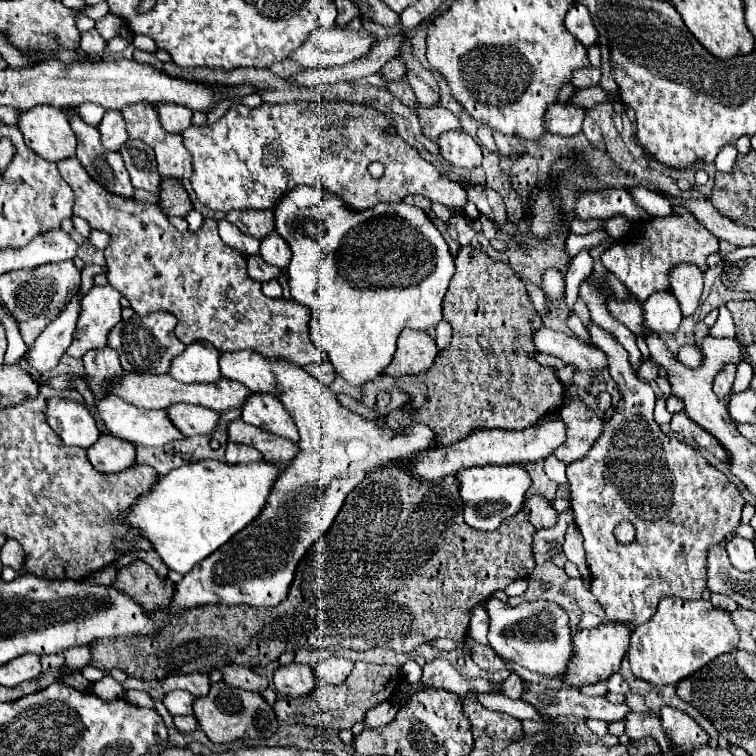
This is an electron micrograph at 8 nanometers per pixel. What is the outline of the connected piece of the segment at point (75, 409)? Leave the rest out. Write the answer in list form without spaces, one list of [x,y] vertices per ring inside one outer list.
[[[52,398],[48,400],[46,418],[50,428],[68,446],[90,448],[100,436],[100,430],[96,428],[94,418],[90,418],[88,408],[80,402]]]

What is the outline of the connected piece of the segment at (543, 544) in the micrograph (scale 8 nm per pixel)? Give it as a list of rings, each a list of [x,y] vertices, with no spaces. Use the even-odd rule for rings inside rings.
[[[566,510],[558,516],[556,526],[548,528],[548,530],[538,530],[534,534],[534,558],[536,564],[544,564],[548,560],[554,558],[554,554],[558,554],[562,550],[564,544],[564,534],[568,524],[574,520],[572,510]]]

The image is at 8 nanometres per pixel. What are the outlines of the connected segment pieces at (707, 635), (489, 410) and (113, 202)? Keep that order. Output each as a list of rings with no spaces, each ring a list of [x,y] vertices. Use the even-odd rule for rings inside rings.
[[[662,598],[656,614],[634,628],[628,660],[632,674],[650,684],[678,684],[682,678],[700,670],[704,664],[738,646],[740,634],[730,612],[712,606],[708,600]]]
[[[472,246],[460,248],[454,262],[456,272],[442,302],[444,320],[452,324],[454,338],[450,342],[450,348],[440,352],[428,372],[422,372],[416,378],[404,376],[396,380],[396,386],[408,392],[408,404],[414,412],[396,408],[386,416],[386,422],[392,430],[404,430],[404,426],[410,424],[426,424],[436,436],[434,448],[440,448],[442,444],[454,444],[454,440],[462,440],[462,436],[470,436],[470,432],[478,428],[532,426],[542,416],[556,412],[556,408],[560,410],[564,404],[564,386],[556,376],[556,368],[536,362],[538,350],[534,348],[534,332],[542,326],[542,320],[514,270],[502,262],[494,262],[482,250],[476,250]]]
[[[76,158],[60,160],[58,170],[74,190],[74,216],[88,220],[92,228],[104,230],[112,236],[108,248],[104,250],[108,262],[108,282],[130,300],[136,314],[144,316],[158,310],[170,312],[178,318],[174,328],[178,340],[184,344],[204,340],[218,348],[218,352],[254,350],[268,360],[286,360],[294,366],[308,366],[326,358],[326,352],[318,350],[318,346],[310,340],[310,310],[294,300],[264,296],[260,282],[252,280],[246,272],[246,256],[224,244],[218,236],[218,222],[214,218],[208,218],[198,232],[178,232],[168,222],[168,216],[162,214],[158,204],[136,202],[134,198],[122,198],[106,192],[88,176]]]

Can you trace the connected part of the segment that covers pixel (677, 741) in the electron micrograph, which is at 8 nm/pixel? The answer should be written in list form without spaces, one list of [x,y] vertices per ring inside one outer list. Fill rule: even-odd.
[[[664,706],[660,710],[660,720],[662,720],[662,730],[675,747],[682,752],[681,754],[697,749],[698,744],[708,744],[708,734],[688,714],[676,708]]]

